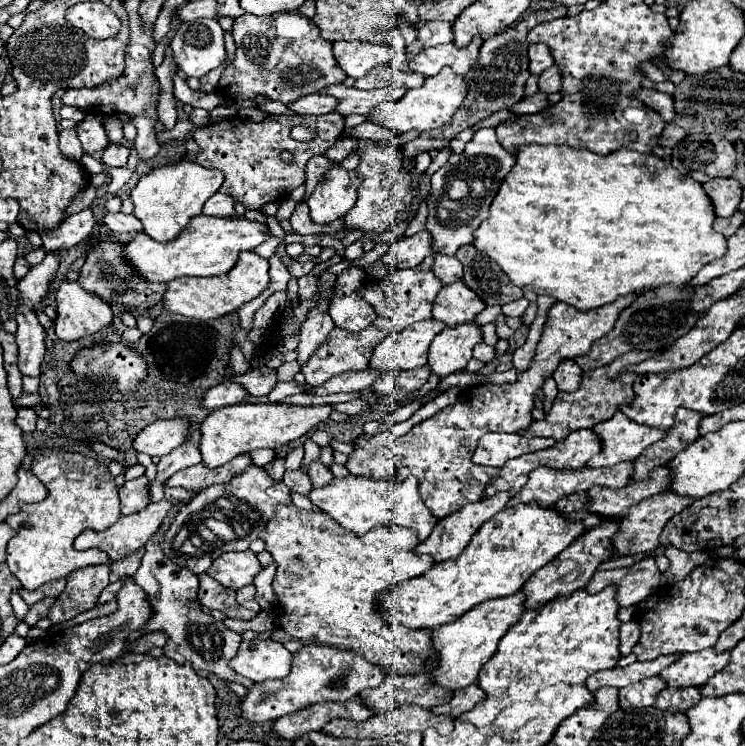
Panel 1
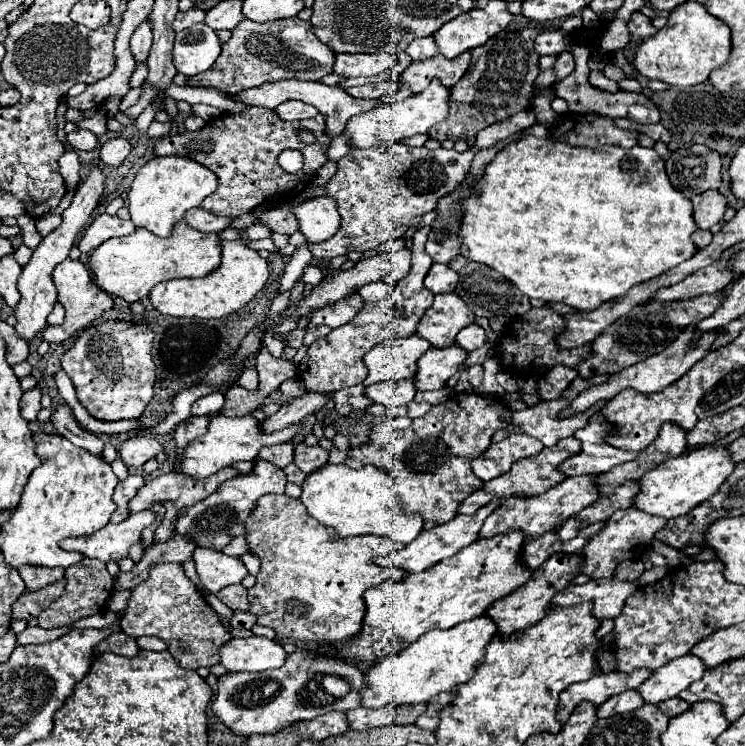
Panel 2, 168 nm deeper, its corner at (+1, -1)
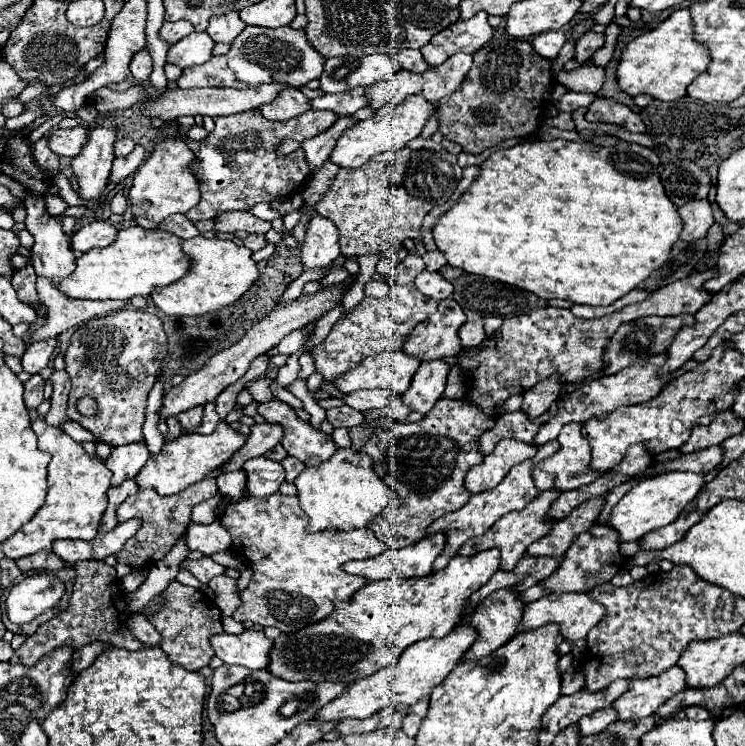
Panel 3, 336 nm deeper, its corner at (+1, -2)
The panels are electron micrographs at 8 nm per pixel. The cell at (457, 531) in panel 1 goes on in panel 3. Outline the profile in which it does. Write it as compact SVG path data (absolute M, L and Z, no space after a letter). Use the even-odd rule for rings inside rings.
M437 533L435 537L425 537L405 549L385 549L381 555L371 559L347 561L341 569L351 575L361 575L367 581L425 577L431 573L435 559L443 551L443 545L445 537L443 533Z

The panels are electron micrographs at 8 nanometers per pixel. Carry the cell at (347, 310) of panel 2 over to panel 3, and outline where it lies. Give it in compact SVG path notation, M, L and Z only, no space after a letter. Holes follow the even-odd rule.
M299 329L299 331L289 333L287 337L283 337L279 345L275 345L271 351L267 351L267 355L269 357L275 357L275 355L291 355L291 353L299 351L303 347L303 343L305 343L305 331Z

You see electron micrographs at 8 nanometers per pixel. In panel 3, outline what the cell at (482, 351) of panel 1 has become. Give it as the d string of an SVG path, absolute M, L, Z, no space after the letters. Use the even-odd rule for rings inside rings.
M483 319L477 321L465 321L459 329L459 337L463 347L477 347L485 341L485 329L483 329Z

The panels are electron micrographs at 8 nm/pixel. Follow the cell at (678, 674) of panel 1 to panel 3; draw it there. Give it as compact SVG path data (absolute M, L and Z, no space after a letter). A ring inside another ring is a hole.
M677 665L663 671L659 677L649 677L647 681L629 681L629 689L623 697L613 701L617 721L635 721L655 713L667 699L685 689L683 669Z

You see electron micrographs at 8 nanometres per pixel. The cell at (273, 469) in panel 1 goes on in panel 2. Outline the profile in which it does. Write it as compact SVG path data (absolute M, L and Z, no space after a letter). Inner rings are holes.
M285 442L285 444L261 448L259 450L259 458L271 462L277 468L285 468L287 464L293 462L293 444L291 442Z

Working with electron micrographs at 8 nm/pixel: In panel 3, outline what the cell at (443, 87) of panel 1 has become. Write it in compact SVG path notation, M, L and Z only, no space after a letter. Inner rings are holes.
M411 95L399 105L385 105L379 111L375 111L375 115L371 119L359 121L351 129L343 131L333 147L329 161L335 163L337 167L357 169L357 167L365 165L373 155L403 149L411 139L415 139L421 133L423 125L427 123L427 119L433 111L435 111L435 107L429 101L423 101L423 97L419 97L419 95Z

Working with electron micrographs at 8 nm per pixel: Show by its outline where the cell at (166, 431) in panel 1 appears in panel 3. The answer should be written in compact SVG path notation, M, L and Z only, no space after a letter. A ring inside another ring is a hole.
M131 443L125 447L111 449L111 455L105 459L107 469L113 473L111 485L115 487L127 479L133 479L143 469L149 457L151 453L145 443Z

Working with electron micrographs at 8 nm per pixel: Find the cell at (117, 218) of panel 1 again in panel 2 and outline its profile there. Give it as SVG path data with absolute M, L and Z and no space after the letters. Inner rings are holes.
M99 214L91 222L91 226L85 230L85 234L77 246L83 254L89 254L105 240L117 238L117 236L129 236L135 230L137 228L131 220L121 220L119 216L111 216L111 214Z

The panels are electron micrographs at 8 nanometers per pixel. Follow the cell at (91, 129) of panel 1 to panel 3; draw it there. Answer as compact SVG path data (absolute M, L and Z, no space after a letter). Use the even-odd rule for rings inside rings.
M77 125L73 129L57 129L49 135L49 147L59 157L75 157L87 141L87 129Z

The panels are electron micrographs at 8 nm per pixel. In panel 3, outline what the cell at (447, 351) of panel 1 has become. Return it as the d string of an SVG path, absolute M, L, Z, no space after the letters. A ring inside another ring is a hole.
M445 361L421 363L419 371L411 381L411 387L407 389L407 393L399 395L399 401L407 405L411 411L425 415L443 395L447 375L449 375L449 365Z

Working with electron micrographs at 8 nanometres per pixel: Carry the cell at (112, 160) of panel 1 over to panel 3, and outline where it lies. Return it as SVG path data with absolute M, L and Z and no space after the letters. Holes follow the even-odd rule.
M129 137L117 139L117 141L115 141L115 157L125 157L125 155L129 155L129 153L133 151L133 147L135 147L133 139L129 139Z

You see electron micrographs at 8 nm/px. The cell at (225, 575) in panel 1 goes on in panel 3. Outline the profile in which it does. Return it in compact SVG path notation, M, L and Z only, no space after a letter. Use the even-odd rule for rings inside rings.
M201 557L197 561L185 559L183 561L183 569L193 573L201 583L209 583L215 575L223 575L225 567L221 567L219 563L215 563L211 557Z

